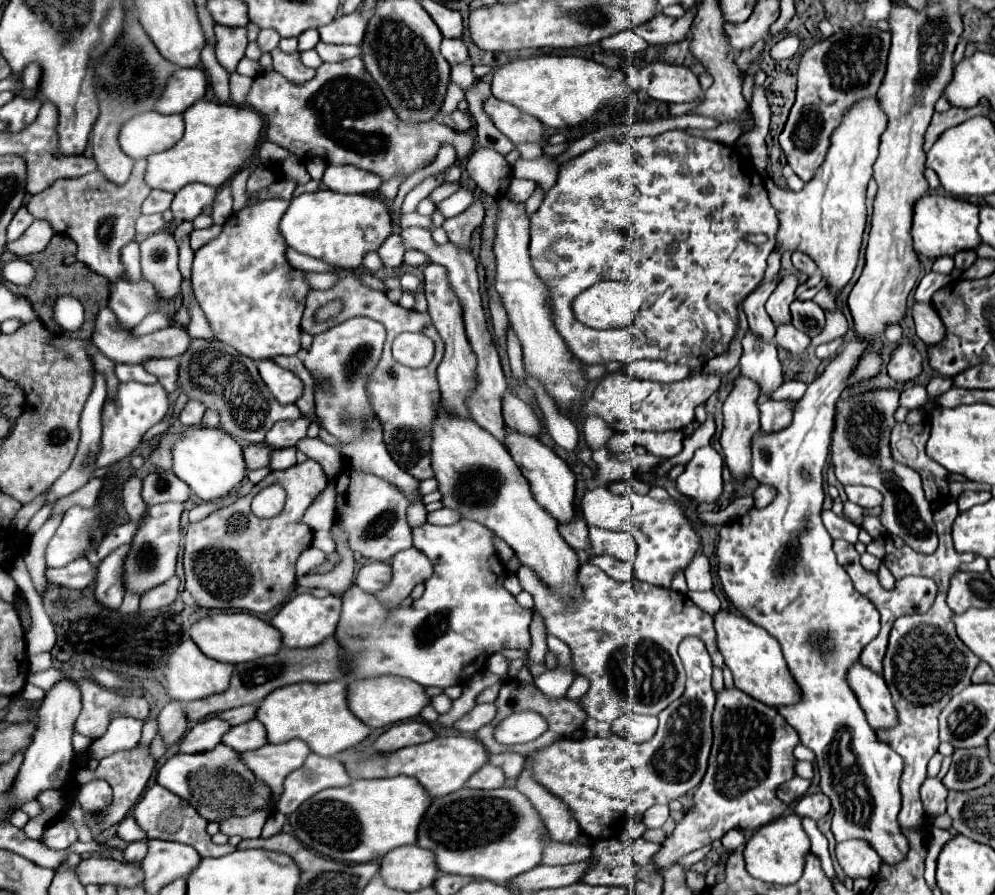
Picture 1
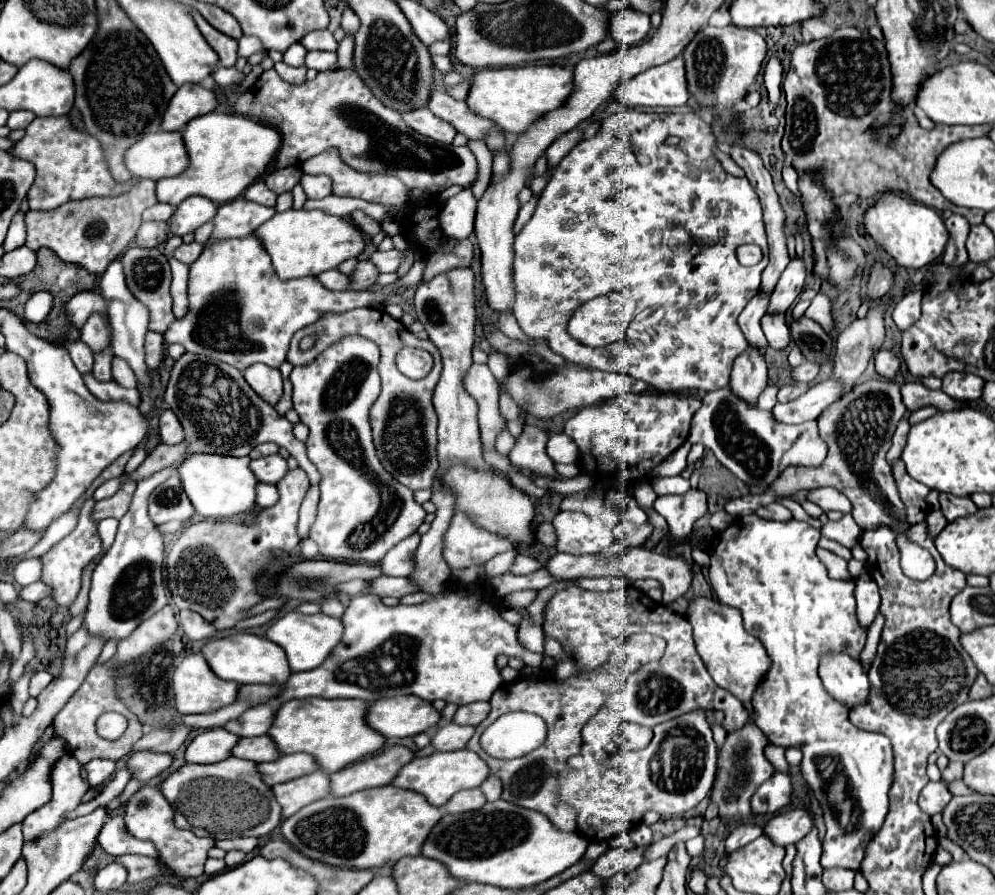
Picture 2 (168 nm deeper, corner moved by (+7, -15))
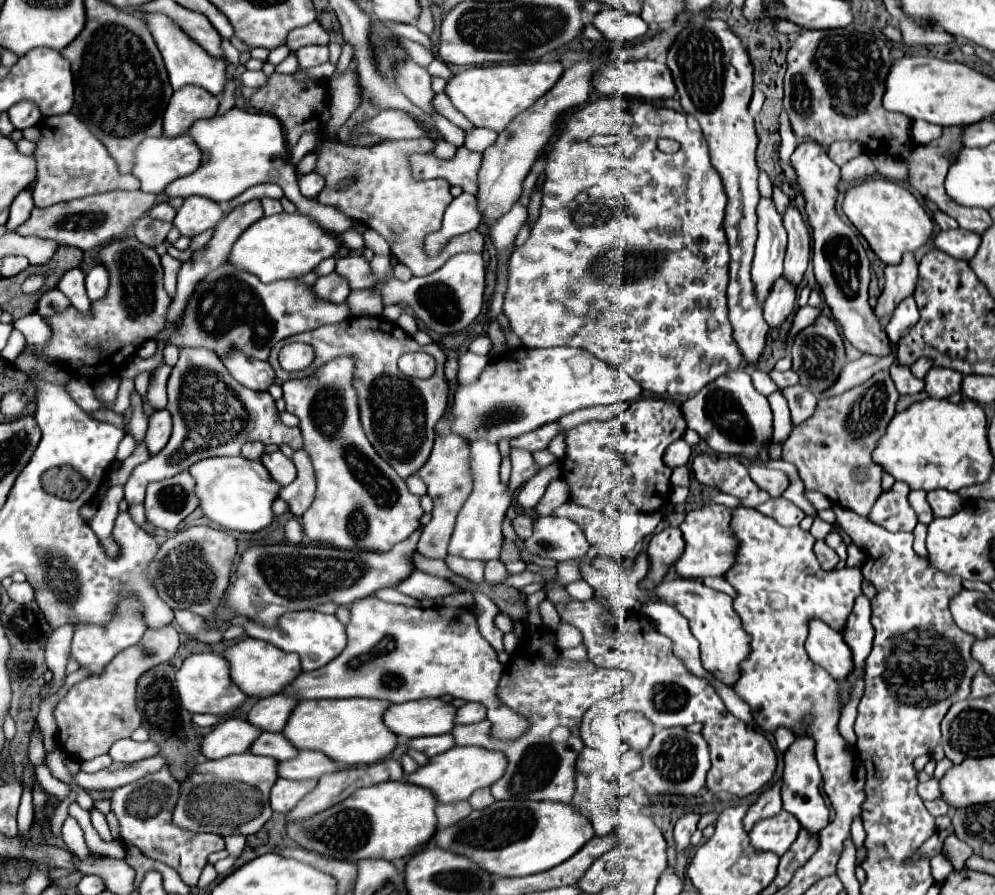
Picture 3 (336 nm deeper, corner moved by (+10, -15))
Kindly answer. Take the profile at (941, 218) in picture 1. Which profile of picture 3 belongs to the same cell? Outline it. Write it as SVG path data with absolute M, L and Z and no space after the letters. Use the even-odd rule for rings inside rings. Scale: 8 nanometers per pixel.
M868 179L852 185L846 193L842 209L852 225L864 235L872 251L886 265L898 265L906 251L916 253L922 245L928 243L934 231L930 215L918 203L914 193L908 187L902 187L900 183L888 179Z

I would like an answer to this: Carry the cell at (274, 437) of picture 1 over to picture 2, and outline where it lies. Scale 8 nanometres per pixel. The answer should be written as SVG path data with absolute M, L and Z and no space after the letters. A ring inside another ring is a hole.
M261 443L257 447L253 447L253 451L249 453L251 459L259 459L259 457L267 457L267 455L273 455L279 451L279 445L275 443Z

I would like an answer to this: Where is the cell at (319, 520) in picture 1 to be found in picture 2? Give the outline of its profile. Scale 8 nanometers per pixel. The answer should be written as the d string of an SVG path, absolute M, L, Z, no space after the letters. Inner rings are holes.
M311 485L299 509L299 537L305 537L309 533L309 527L317 517L317 503L319 503L319 487Z

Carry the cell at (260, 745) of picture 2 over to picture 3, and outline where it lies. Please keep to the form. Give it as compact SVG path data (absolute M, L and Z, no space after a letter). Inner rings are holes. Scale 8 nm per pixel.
M262 733L250 745L250 753L272 757L276 761L286 761L286 759L292 759L298 753L298 749L292 747L280 733Z

